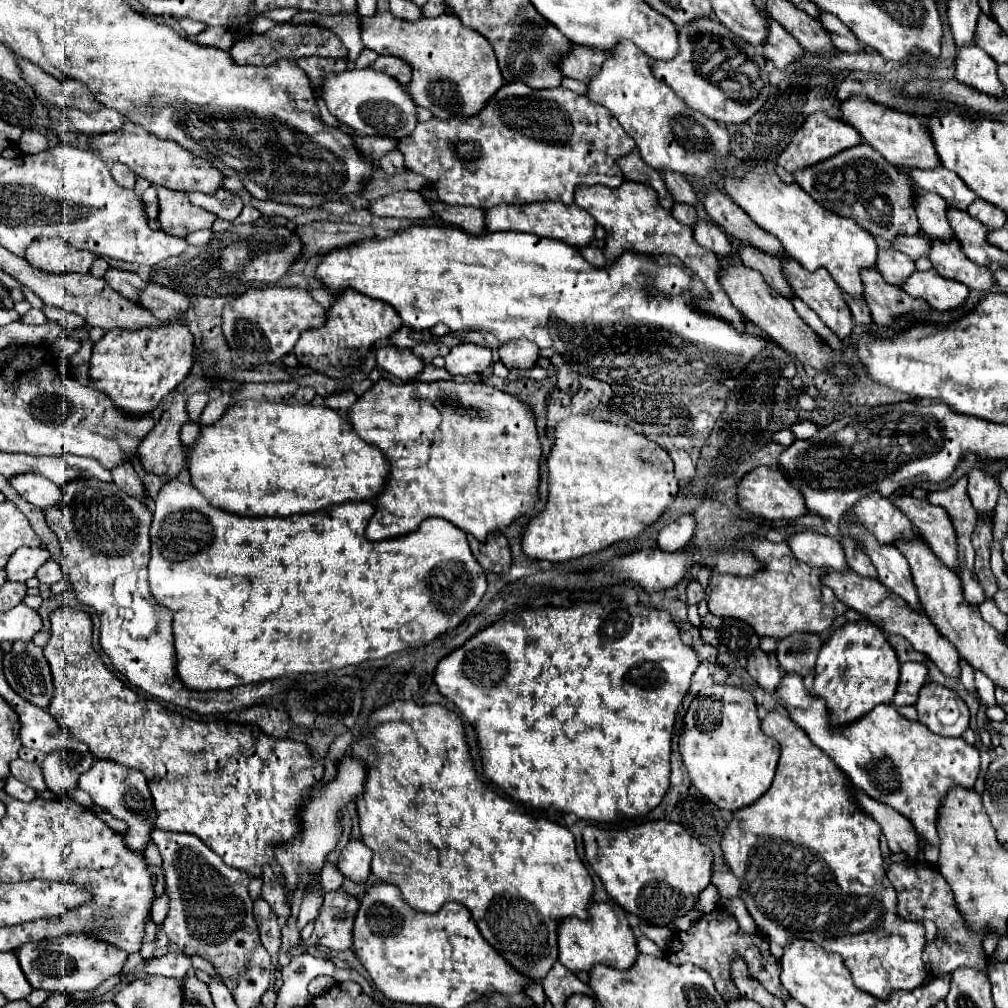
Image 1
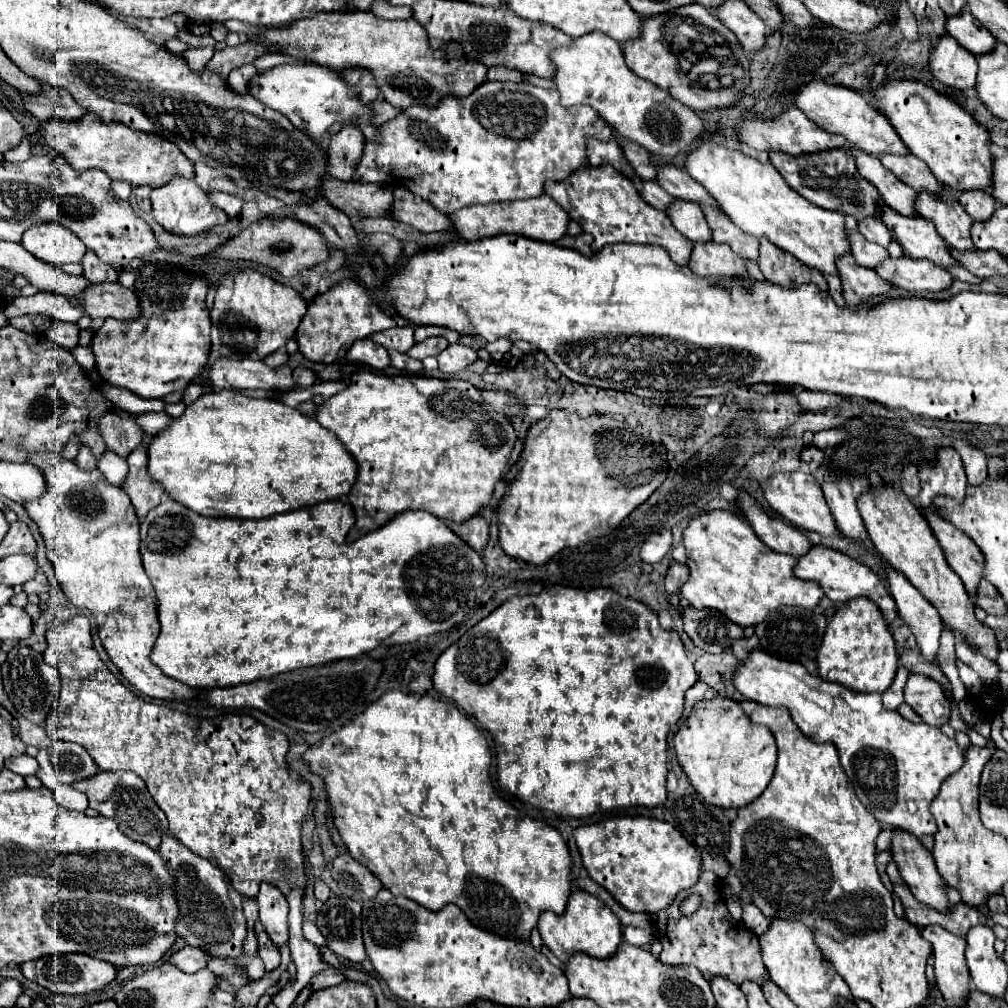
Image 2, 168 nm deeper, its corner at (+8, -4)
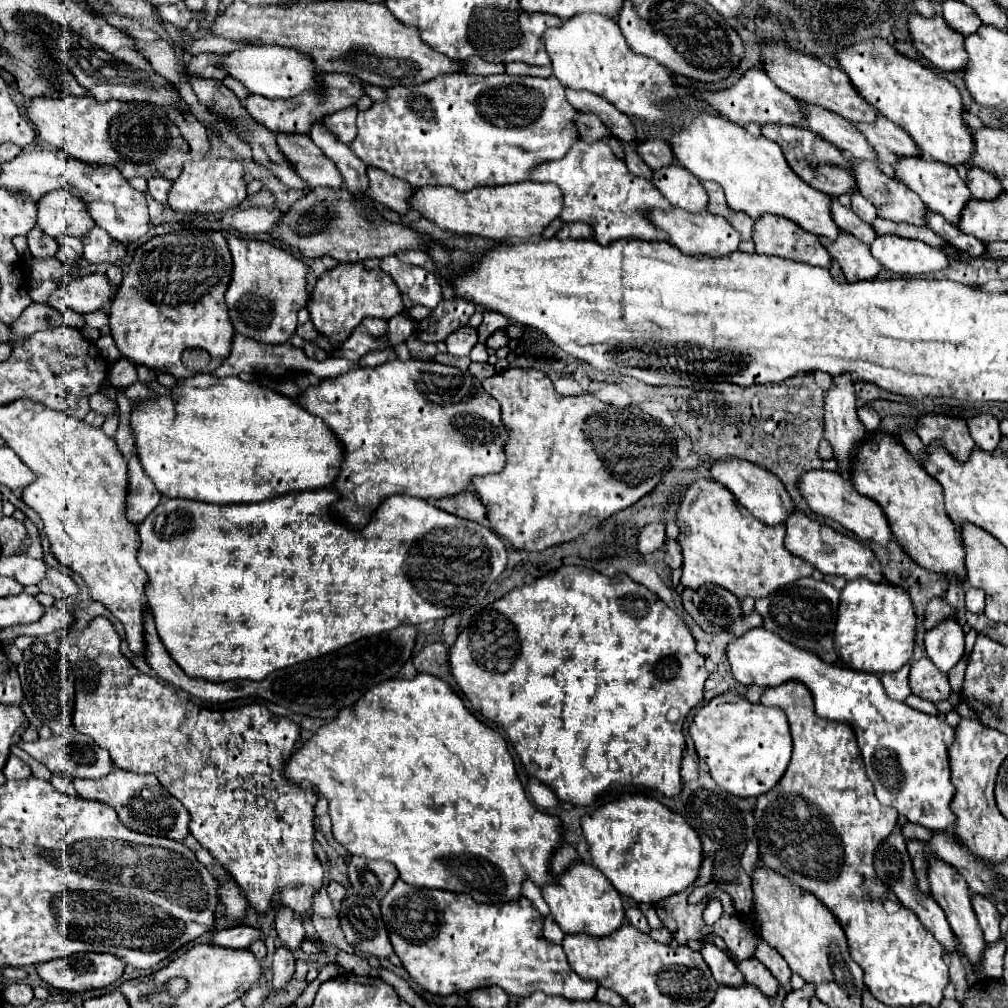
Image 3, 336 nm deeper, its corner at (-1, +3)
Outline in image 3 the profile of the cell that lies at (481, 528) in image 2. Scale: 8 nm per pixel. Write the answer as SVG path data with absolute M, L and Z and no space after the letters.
M468 488L466 492L462 492L462 496L452 496L450 500L428 500L428 502L438 506L440 510L446 510L456 516L484 524L486 522L486 508L484 508L484 504L478 502L480 498L474 494L476 494L474 488Z

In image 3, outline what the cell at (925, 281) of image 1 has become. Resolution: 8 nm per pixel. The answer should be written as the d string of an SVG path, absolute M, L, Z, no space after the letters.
M878 236L870 252L886 270L898 274L926 274L948 266L946 254L938 248L900 236Z

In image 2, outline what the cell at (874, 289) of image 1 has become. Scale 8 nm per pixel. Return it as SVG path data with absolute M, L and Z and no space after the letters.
M851 255L837 259L837 269L843 283L843 297L849 307L863 305L873 297L885 295L893 287L889 281L881 279L873 269L865 269L857 265Z

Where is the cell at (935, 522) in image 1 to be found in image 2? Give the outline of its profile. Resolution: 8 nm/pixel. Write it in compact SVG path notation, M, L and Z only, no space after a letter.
M921 509L921 511L945 553L947 565L961 577L967 593L973 597L983 571L981 551L973 545L973 541L963 531L953 527L953 523L943 519L937 511L931 511L931 509Z

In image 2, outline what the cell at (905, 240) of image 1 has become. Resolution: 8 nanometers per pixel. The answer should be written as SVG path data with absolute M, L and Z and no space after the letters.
M865 219L859 223L859 231L865 235L867 241L877 243L881 247L889 247L889 243L893 241L893 235L889 235L889 229L881 223L881 219Z

